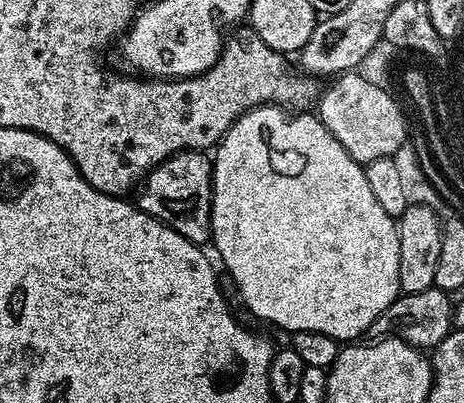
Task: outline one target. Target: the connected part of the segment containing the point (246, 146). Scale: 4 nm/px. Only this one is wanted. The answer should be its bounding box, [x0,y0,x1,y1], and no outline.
[210,105,400,343]

